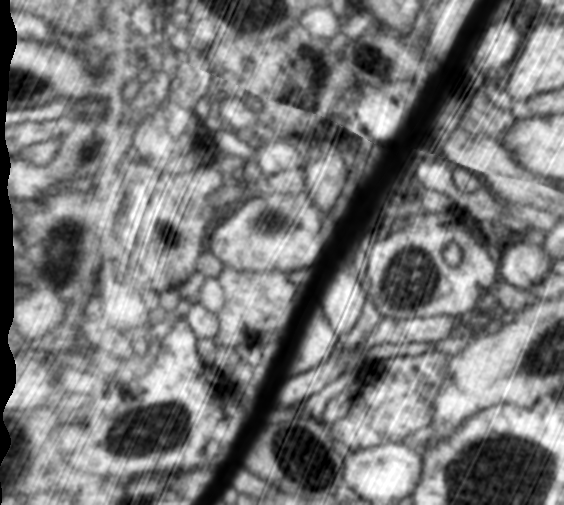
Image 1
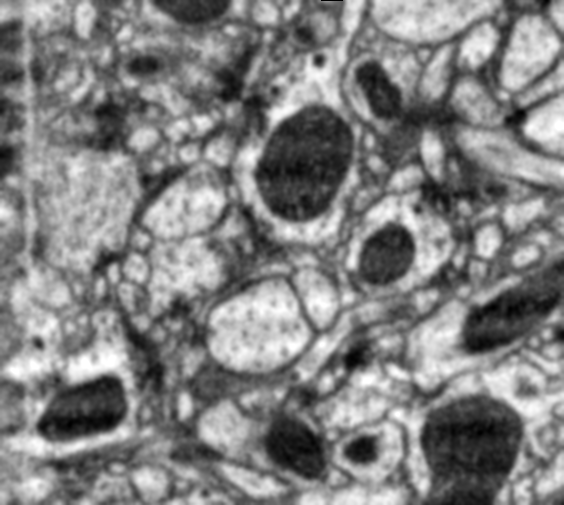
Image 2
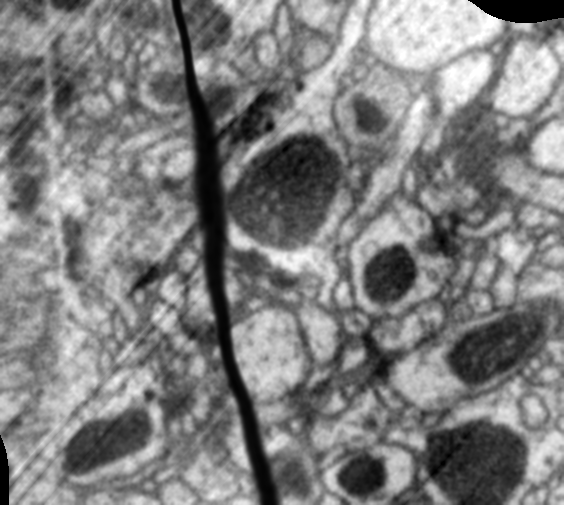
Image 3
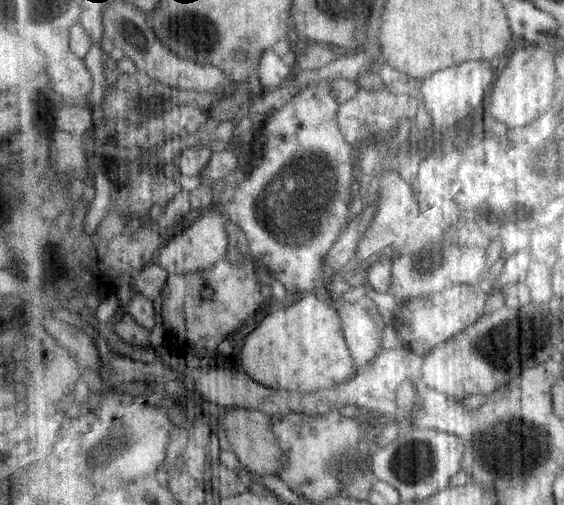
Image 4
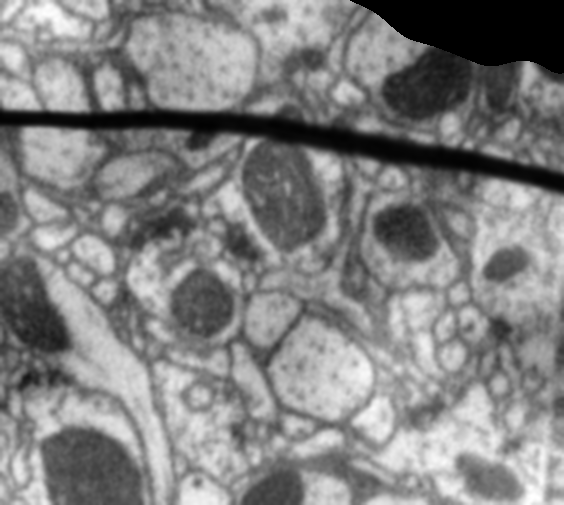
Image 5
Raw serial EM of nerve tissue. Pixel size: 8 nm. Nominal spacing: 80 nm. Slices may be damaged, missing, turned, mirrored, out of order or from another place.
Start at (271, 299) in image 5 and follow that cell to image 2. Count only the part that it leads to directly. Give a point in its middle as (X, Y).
(320, 293)

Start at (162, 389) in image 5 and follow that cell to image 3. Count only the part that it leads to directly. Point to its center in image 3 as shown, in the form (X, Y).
(361, 426)

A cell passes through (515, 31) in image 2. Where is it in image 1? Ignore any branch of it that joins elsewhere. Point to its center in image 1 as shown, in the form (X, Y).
(547, 63)

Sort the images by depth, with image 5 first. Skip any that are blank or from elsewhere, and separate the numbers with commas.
5, 1, 2, 3, 4

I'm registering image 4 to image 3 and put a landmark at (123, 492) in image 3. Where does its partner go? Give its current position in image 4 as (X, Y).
(138, 491)

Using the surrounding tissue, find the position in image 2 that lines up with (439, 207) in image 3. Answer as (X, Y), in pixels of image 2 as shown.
(440, 184)

